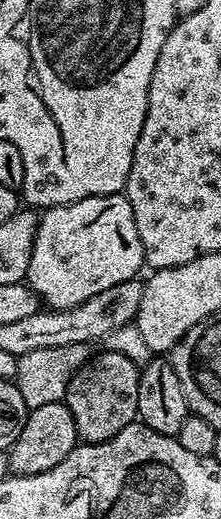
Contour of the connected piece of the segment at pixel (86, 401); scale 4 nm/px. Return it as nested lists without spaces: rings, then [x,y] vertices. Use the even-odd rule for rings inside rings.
[[[104,351],[98,357],[90,356],[85,364],[74,373],[65,392],[65,406],[75,415],[75,427],[82,442],[94,445],[109,441],[123,427],[138,420],[139,403],[139,366],[127,359],[127,355]]]

